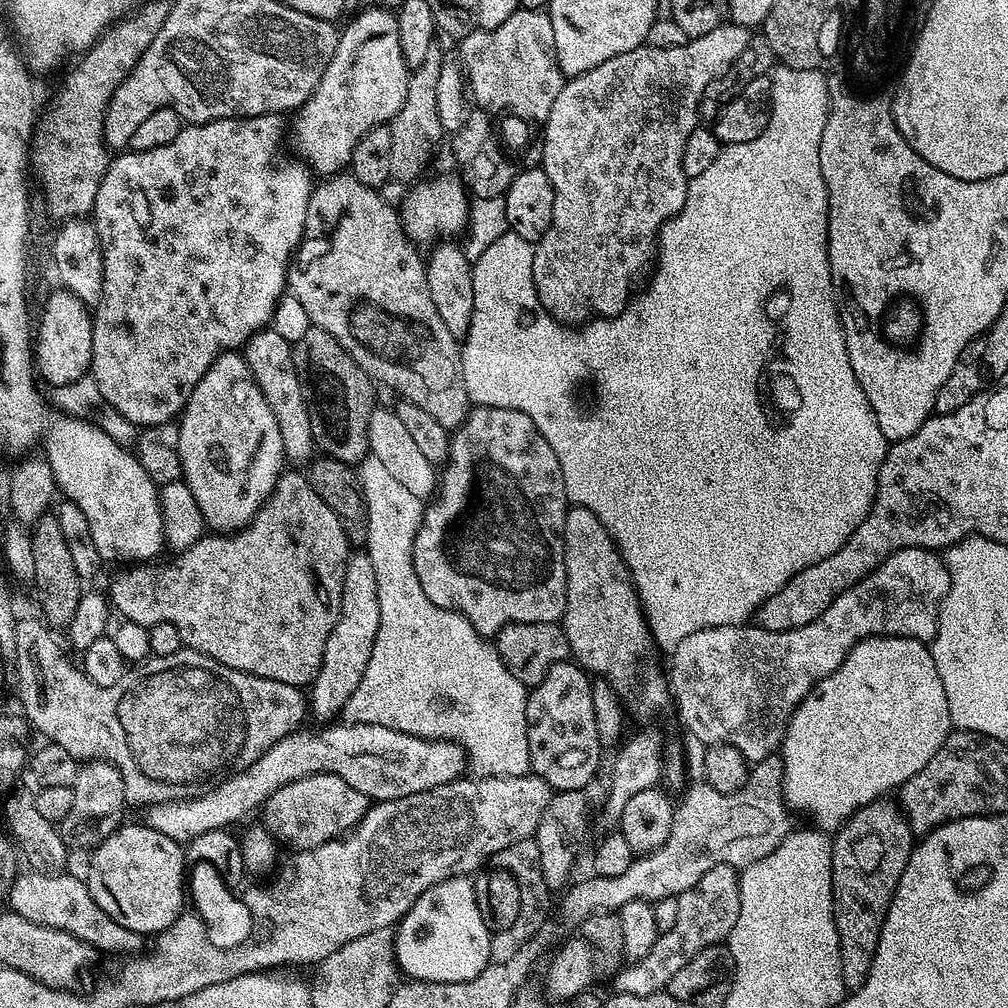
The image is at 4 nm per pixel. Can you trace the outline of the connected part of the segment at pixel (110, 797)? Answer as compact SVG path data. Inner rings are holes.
M89 760L79 765L71 790L72 809L58 825L59 834L69 846L81 844L87 850L95 849L96 845L121 827L120 815L126 807L122 774L118 774L116 767L106 760Z

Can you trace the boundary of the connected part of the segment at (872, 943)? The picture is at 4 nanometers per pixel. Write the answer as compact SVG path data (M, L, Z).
M881 798L859 808L832 836L832 909L840 943L840 969L848 990L863 986L870 974L892 895L912 857L914 833L908 817L899 803L890 801Z

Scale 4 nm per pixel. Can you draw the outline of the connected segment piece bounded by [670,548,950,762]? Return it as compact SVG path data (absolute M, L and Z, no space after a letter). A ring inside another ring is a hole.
M907 548L906 550L898 550L894 554L890 554L890 558L882 561L878 567L871 572L866 578L862 578L862 582L858 582L854 586L850 586L850 590L846 590L838 598L834 598L834 602L830 602L830 606L826 606L826 610L822 610L822 614L818 618L814 618L814 622L810 622L806 626L798 626L798 630L786 630L785 632L771 632L759 626L733 626L731 628L699 628L694 634L690 634L686 638L682 638L682 642L678 642L678 646L672 649L670 659L672 659L672 672L670 671L670 696L674 701L674 708L680 711L680 720L688 727L688 732L696 740L701 740L701 745L709 744L729 744L737 750L742 750L742 754L750 762L759 762L765 760L767 756L773 755L779 749L781 740L784 739L784 731L788 728L788 719L791 718L792 712L797 708L803 700L808 696L808 691L819 680L826 678L838 670L842 666L842 662L846 658L846 654L860 640L867 640L870 636L909 636L911 640L922 640L931 642L936 636L936 623L938 622L938 614L940 613L940 604L946 598L948 587L950 586L950 574L943 559L935 551L926 548Z

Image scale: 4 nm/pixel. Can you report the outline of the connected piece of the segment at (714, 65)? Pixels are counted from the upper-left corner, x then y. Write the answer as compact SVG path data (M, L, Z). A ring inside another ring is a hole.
M725 22L710 30L710 34L702 34L702 38L694 38L687 44L674 46L674 50L658 50L641 46L626 54L618 54L618 58L610 58L610 62L602 62L602 66L594 66L594 70L571 77L558 94L558 98L554 98L554 110L550 110L547 120L542 124L544 128L542 137L545 144L542 167L550 178L550 186L554 186L554 218L544 237L535 241L532 253L532 285L536 288L540 304L554 319L576 326L587 321L590 314L596 318L611 318L619 316L621 310L628 307L634 296L632 287L635 286L636 279L644 271L645 273L649 271L658 251L660 227L674 214L678 214L686 202L686 190L690 178L682 170L682 150L686 150L686 138L690 138L690 134L698 127L702 94L706 86L710 86L714 78L718 78L725 72L734 62L734 58L742 54L742 50L746 50L749 39L749 29L743 24Z

